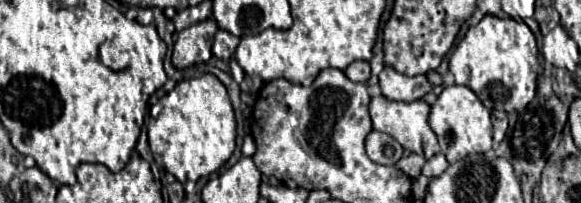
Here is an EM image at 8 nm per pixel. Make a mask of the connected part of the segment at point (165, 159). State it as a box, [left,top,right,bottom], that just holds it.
[147,76,236,184]

